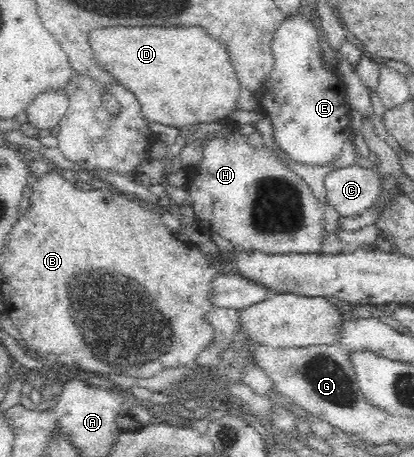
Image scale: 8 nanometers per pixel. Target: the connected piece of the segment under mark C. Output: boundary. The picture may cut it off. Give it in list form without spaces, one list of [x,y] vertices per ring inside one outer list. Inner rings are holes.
[[[356,162],[330,171],[325,187],[329,204],[341,216],[356,216],[373,207],[383,190],[380,175]]]

